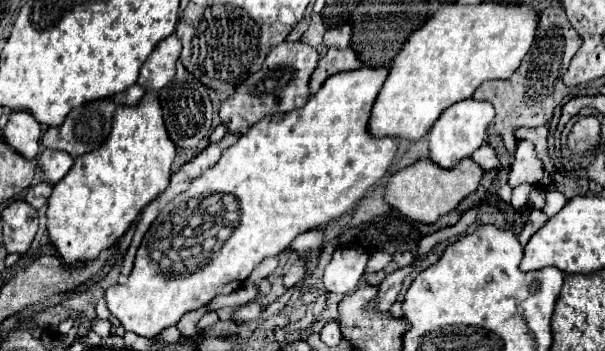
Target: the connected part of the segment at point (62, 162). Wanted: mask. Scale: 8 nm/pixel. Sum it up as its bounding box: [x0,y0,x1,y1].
[38,150,74,184]

